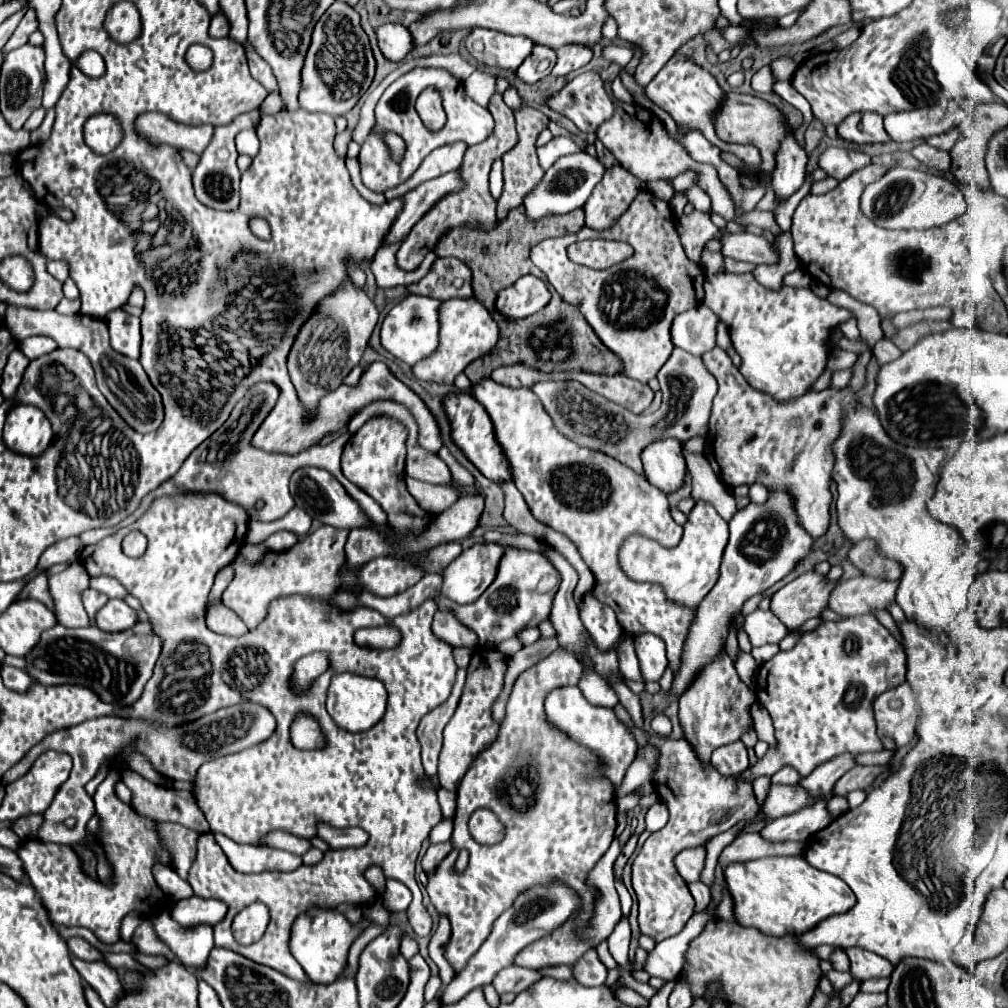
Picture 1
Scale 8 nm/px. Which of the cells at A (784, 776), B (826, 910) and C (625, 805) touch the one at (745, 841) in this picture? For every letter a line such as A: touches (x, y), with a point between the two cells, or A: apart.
A: apart
B: touches (760, 858)
C: apart

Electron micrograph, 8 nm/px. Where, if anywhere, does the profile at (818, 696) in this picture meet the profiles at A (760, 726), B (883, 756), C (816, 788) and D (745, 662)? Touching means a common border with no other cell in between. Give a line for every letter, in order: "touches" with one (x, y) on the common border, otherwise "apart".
A: touches (771, 722)
B: touches (869, 751)
C: touches (827, 760)
D: touches (756, 678)

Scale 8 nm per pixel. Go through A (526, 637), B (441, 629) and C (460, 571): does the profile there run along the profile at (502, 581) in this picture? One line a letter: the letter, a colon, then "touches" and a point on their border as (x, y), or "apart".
A: touches (527, 627)
B: touches (461, 623)
C: touches (483, 591)

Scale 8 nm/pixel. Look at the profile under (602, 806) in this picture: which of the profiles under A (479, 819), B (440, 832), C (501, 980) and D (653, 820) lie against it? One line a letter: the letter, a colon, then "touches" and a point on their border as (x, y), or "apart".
A: touches (497, 818)
B: touches (452, 829)
C: touches (525, 966)
D: apart

